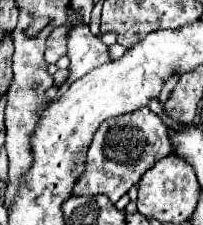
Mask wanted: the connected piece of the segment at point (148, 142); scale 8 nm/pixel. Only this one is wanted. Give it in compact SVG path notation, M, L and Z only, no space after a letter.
M137 109L135 113L125 113L119 117L111 117L99 125L85 161L85 171L71 195L107 195L111 203L117 203L133 185L137 185L139 177L151 169L159 159L173 153L173 145L167 139L167 125L149 109Z

